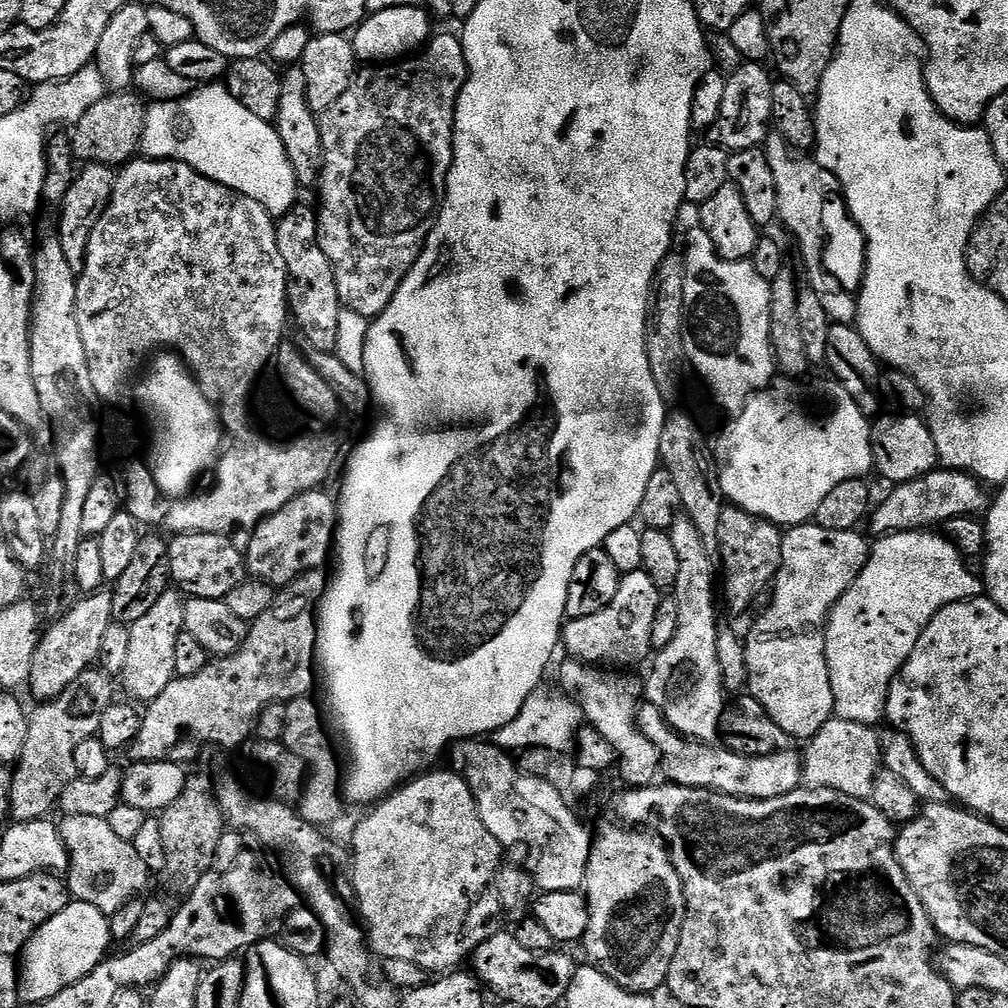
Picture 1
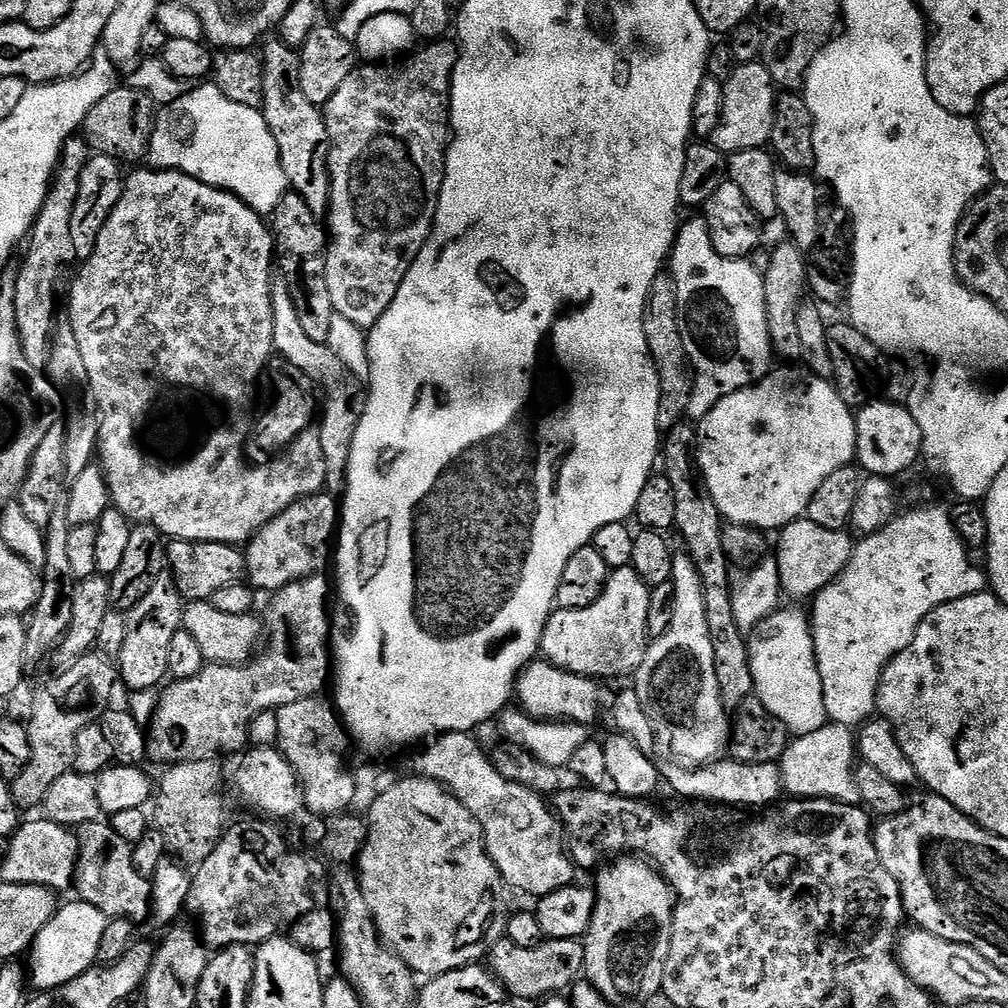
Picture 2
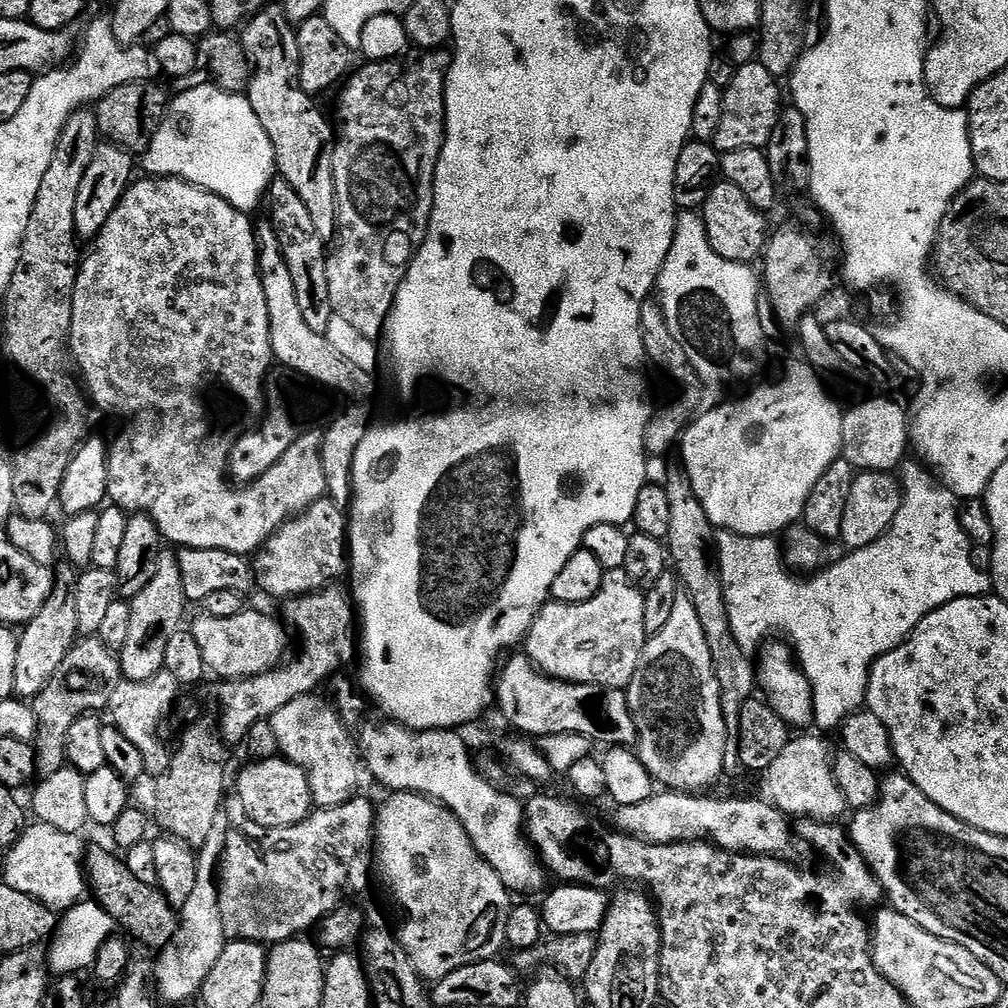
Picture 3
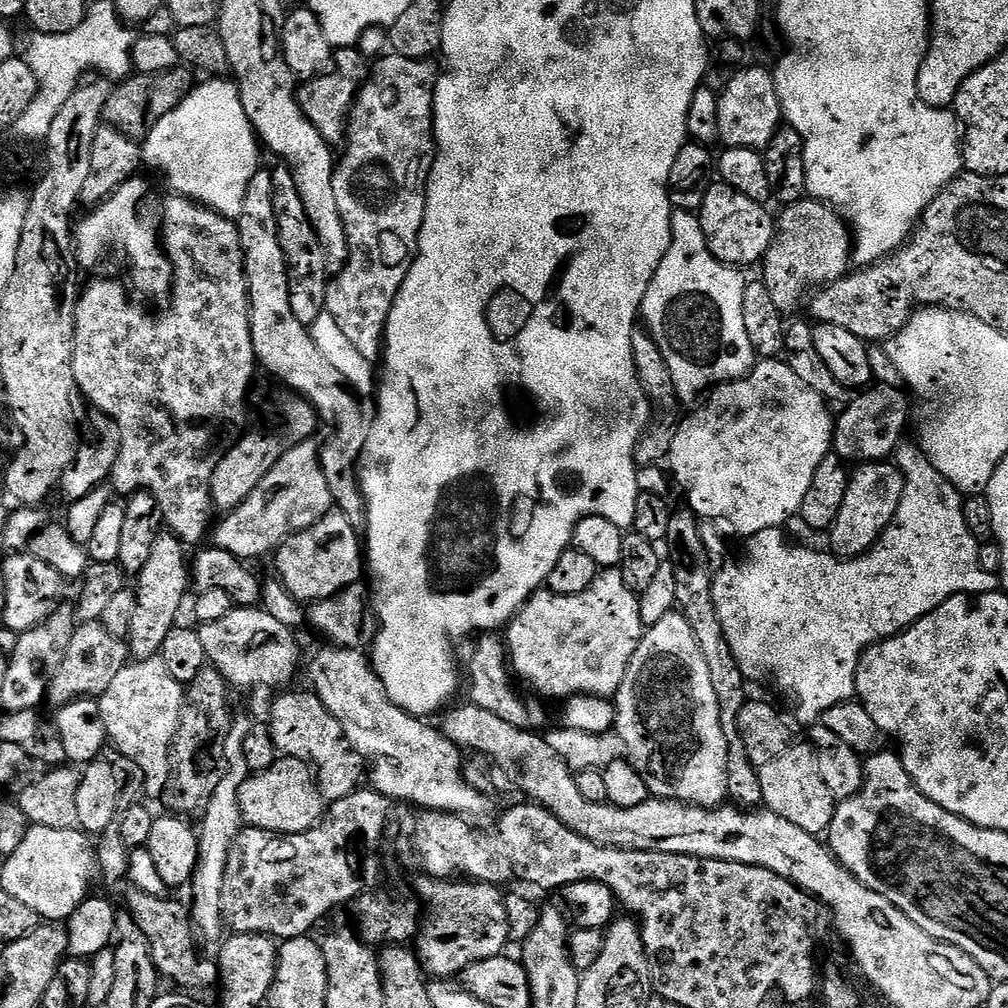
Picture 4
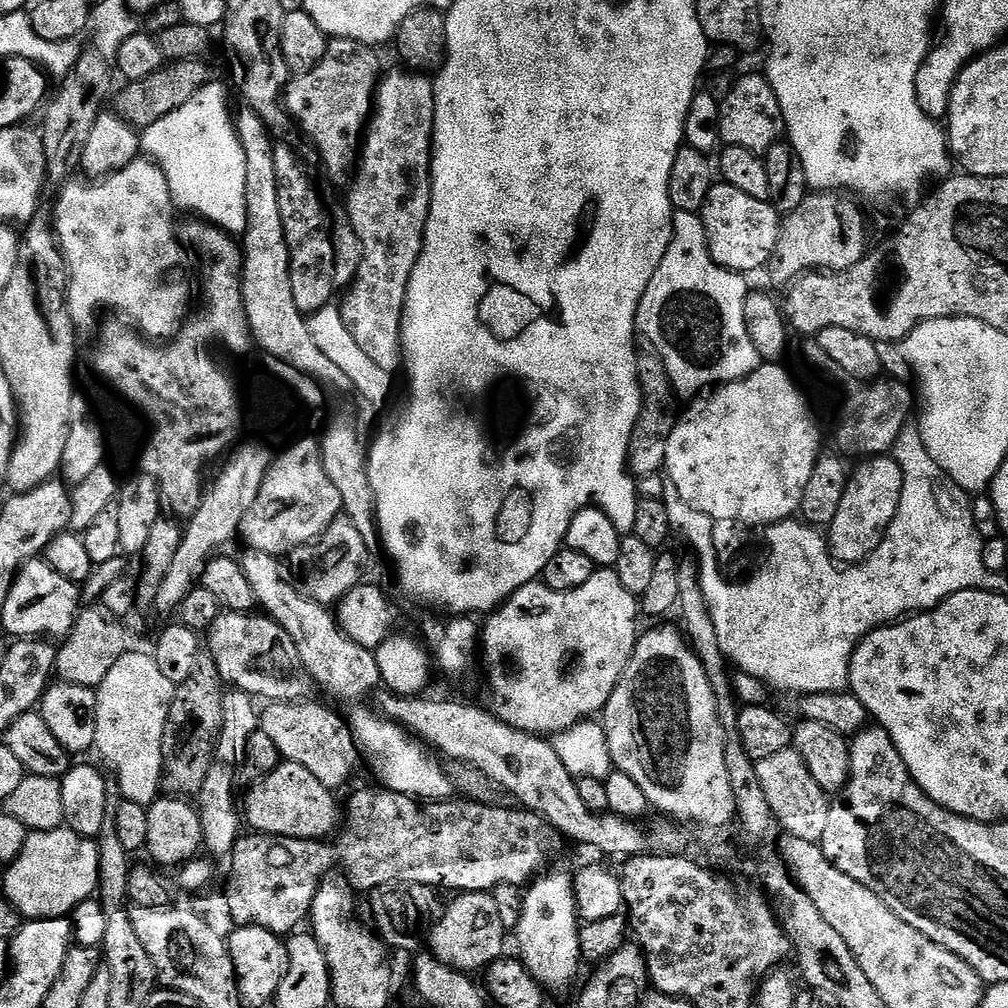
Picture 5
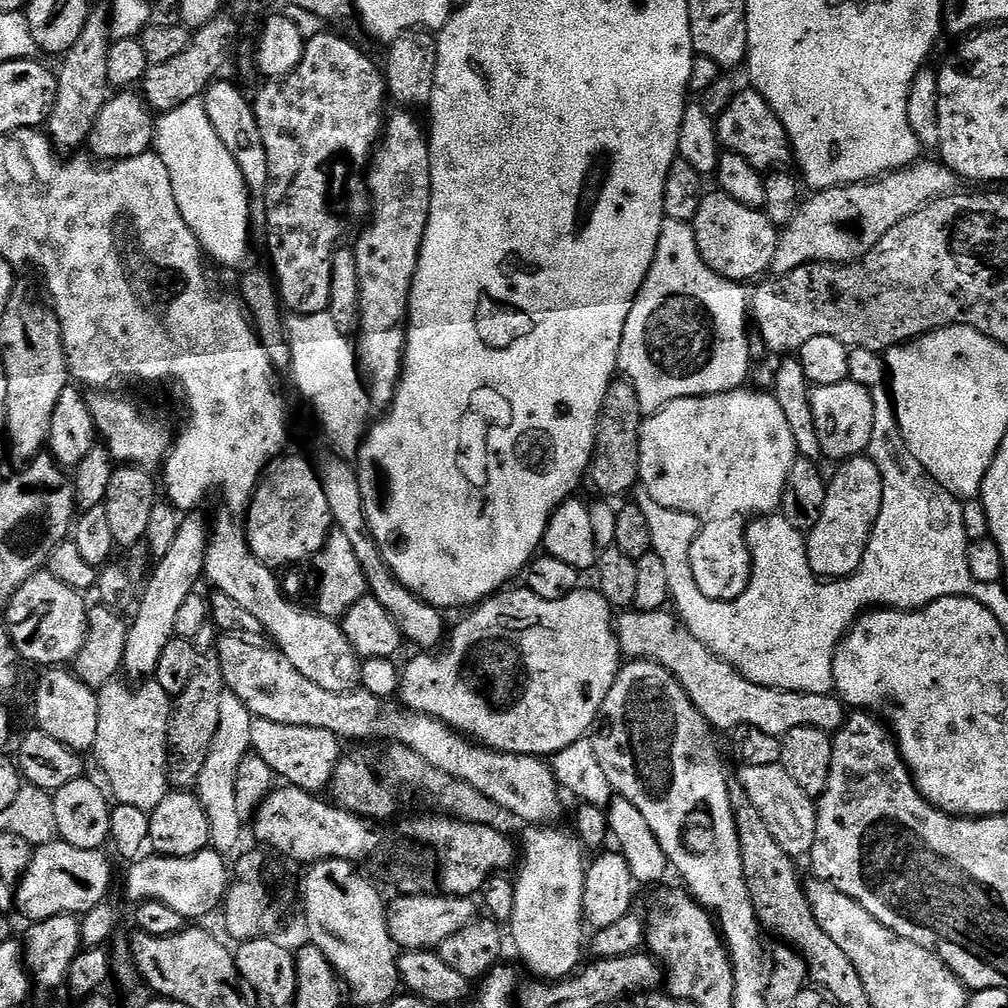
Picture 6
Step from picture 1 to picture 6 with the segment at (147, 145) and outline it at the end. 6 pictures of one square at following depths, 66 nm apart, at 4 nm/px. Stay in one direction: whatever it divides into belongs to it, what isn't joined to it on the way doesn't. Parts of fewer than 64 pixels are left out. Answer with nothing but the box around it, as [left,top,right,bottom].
[154,100,250,268]

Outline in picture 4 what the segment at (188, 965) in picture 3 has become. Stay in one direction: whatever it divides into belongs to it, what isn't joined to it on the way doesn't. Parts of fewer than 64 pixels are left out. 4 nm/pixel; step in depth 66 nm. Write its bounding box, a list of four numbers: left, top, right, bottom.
[190,762,249,941]

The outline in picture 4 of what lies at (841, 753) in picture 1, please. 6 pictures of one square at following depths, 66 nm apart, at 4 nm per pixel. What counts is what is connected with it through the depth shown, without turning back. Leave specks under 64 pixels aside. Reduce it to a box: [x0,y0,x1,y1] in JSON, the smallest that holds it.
[758,743,836,837]

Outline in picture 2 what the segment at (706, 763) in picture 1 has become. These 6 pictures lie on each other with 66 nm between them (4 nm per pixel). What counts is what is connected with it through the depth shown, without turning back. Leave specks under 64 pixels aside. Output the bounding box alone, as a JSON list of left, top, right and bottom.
[514,658,782,810]

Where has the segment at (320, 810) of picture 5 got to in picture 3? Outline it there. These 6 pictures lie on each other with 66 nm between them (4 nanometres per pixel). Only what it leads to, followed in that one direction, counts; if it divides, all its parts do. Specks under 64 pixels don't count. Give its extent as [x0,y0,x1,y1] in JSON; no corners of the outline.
[236,755,314,828]

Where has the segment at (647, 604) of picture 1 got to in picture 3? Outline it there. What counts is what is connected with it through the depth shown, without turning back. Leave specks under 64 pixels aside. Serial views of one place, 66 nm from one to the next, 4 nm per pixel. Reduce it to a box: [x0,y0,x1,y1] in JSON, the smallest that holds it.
[526,568,649,689]

